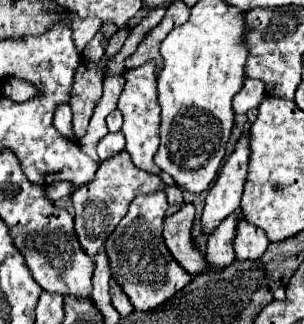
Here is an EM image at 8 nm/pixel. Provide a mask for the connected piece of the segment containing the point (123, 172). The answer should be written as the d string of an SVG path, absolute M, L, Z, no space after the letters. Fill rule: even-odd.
M125 149L121 153L117 153L117 155L101 161L93 181L83 185L81 189L77 189L73 193L75 231L77 231L77 237L79 237L81 247L85 249L85 253L95 257L103 249L107 237L113 233L117 223L125 217L131 201L137 195L157 193L157 191L163 191L163 189L165 189L163 179L159 175L153 175L153 173L147 173L147 171L135 167Z

